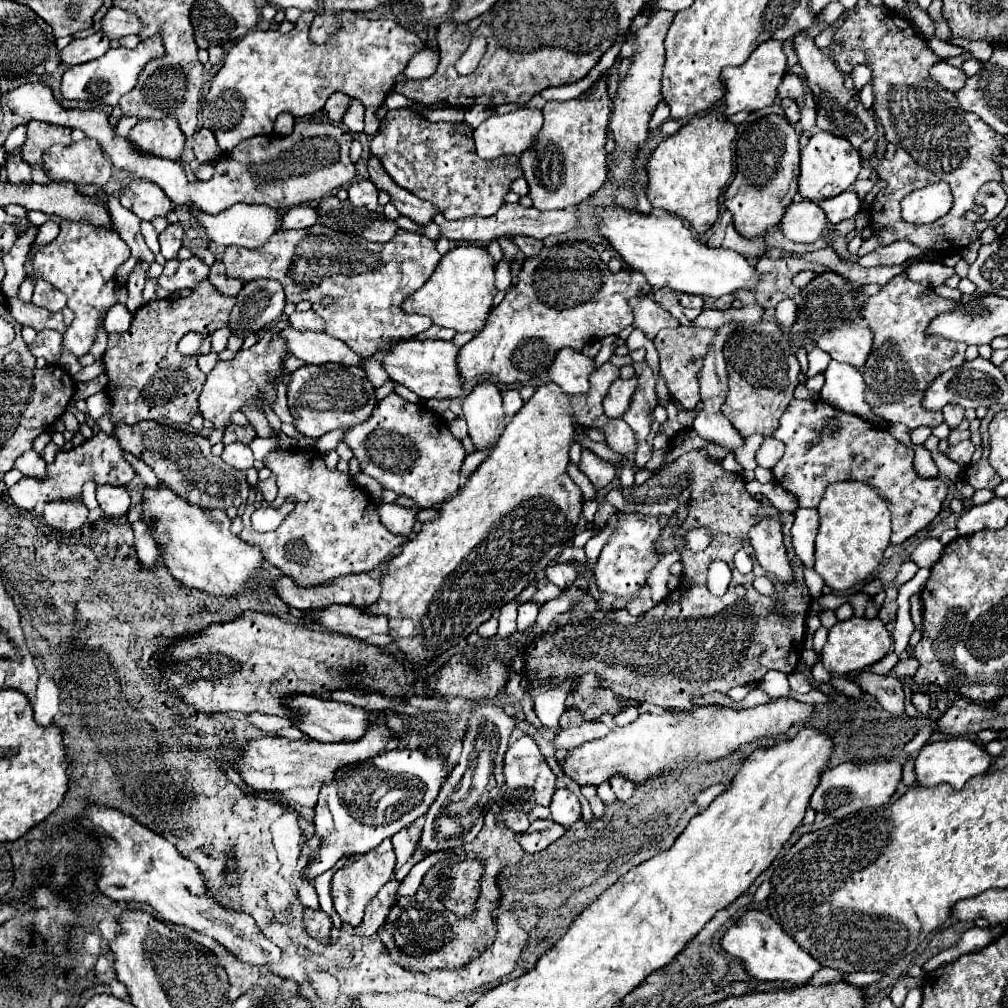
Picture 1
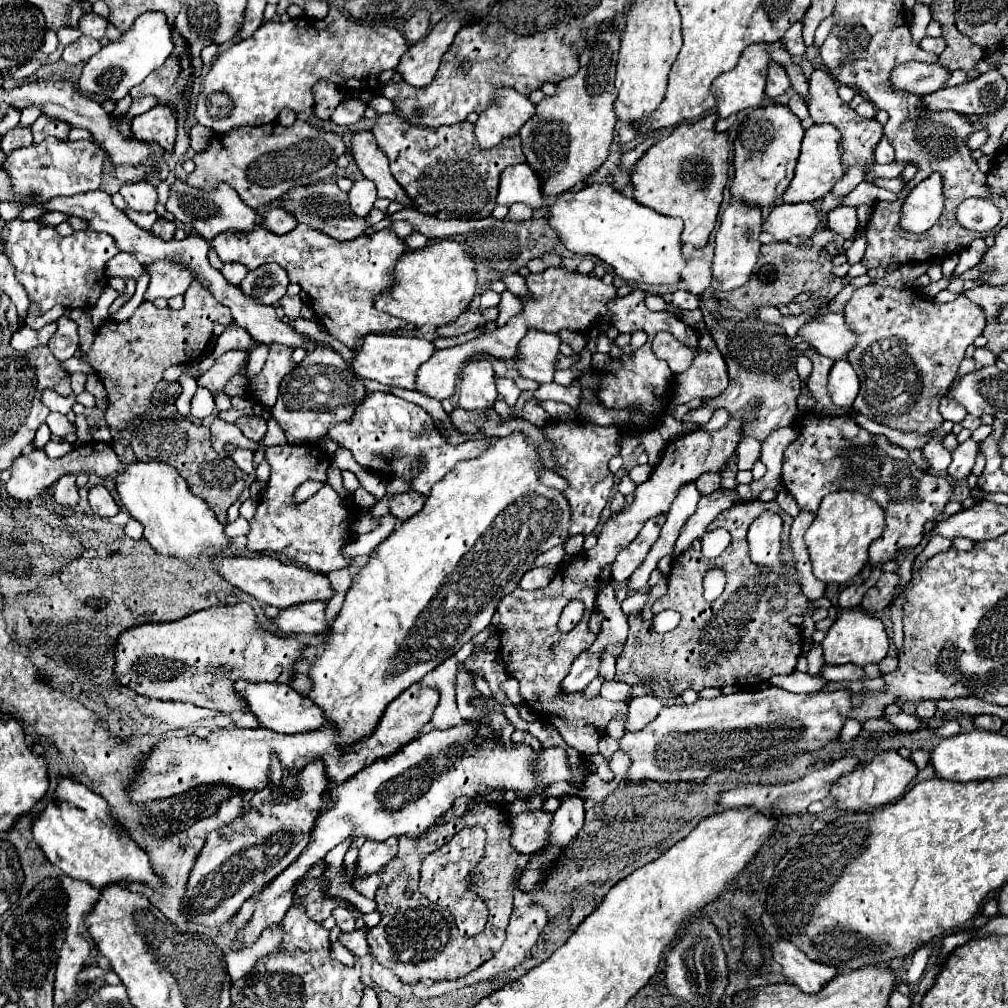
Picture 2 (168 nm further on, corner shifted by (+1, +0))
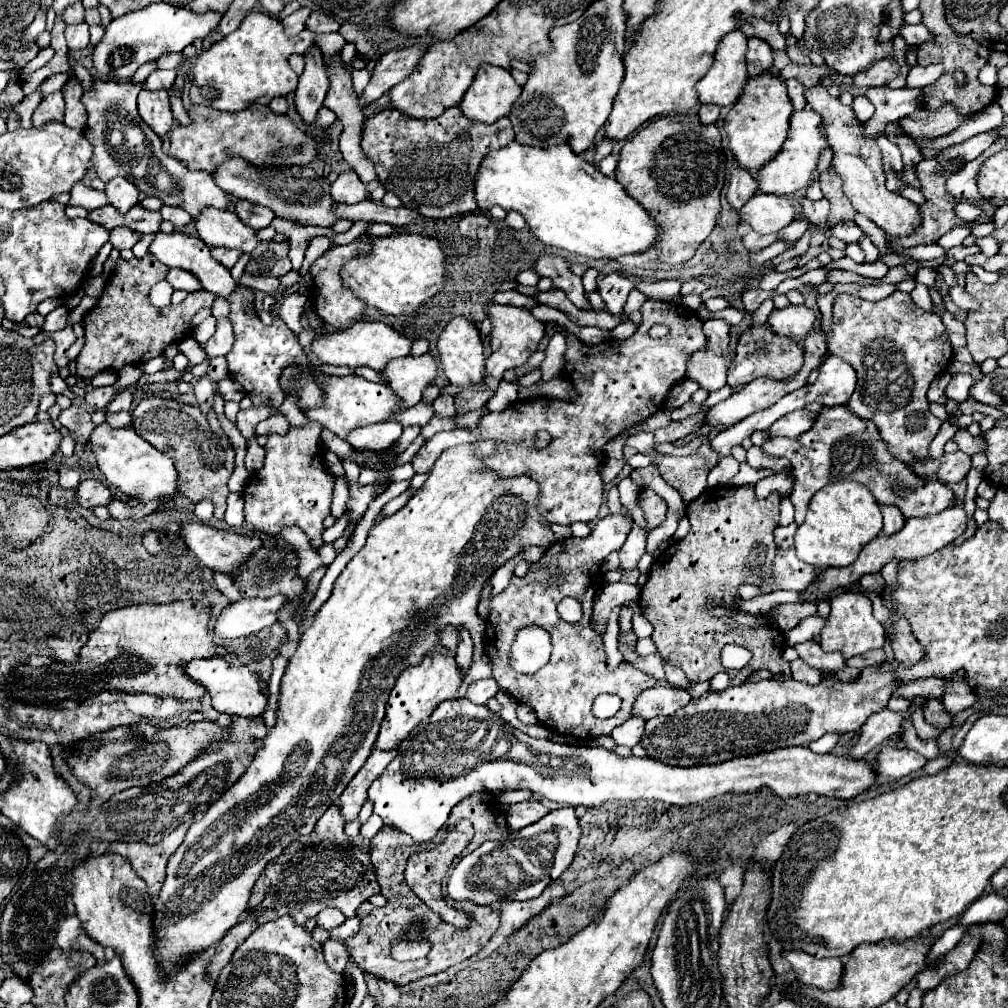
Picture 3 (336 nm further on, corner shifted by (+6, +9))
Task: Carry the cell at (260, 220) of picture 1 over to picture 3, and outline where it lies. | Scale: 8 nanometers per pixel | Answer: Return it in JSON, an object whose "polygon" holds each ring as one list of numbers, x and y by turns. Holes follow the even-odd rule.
{"polygon":[[96,82,92,92,82,96,82,104,88,112,88,124,84,128,86,138,94,146,92,166,100,180,108,182,114,176,124,176,134,182,146,196,156,196,162,204,184,208,194,220,204,208,226,210,230,206,230,196,216,184,214,174,204,170,188,170,180,160,170,158,160,148,160,138,152,132,136,110,136,96,142,90,140,84,130,82],[134,128,140,132,136,142,128,140,126,134,132,134]]}

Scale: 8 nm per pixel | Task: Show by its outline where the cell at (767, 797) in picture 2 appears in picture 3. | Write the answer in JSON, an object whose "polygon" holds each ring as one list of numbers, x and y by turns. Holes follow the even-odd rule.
{"polygon":[[882,710,878,714,872,714,870,720,864,724,864,730,862,730,858,742,848,750,846,756,854,758,854,760,862,760,872,748,888,742,890,736,898,734,900,722,902,722,900,712]]}

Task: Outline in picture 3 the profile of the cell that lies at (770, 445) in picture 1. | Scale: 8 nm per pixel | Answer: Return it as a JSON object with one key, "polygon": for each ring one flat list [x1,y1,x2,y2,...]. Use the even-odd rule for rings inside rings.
{"polygon":[[796,410,796,412,790,412,786,416,782,416,780,420,776,420,770,428,768,428,768,434,770,438,792,438,792,436,800,436,802,432,810,430,812,424,816,420,816,414,810,412,810,410]]}

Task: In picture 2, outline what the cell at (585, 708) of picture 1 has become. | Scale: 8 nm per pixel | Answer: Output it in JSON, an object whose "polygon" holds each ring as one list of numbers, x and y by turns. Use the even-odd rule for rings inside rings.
{"polygon":[[603,583,599,587,595,609,603,615,603,623,597,641,589,647,589,651,603,651,599,675,605,677,605,681,611,681,615,677,615,659,621,655,629,631,627,619,619,607,619,601,615,599,611,583]]}

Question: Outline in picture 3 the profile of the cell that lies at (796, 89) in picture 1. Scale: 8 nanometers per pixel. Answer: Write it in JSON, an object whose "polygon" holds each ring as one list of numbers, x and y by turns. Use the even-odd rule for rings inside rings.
{"polygon":[[748,38,748,74,750,76,760,76,764,72,770,72,774,68,774,58,772,58,772,48,758,38]]}

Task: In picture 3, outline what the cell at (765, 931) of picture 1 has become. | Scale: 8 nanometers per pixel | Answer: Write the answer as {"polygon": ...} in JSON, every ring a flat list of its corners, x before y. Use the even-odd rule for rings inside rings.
{"polygon":[[782,950,782,958,792,964,798,982,820,990,836,990,842,978,842,962,838,958,814,958,802,950]]}

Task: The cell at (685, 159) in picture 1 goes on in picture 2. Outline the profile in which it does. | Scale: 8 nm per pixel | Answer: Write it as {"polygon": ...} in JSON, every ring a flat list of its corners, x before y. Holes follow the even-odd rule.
{"polygon":[[705,115,693,123,677,125,667,137,651,145,631,171,633,199,667,217,679,217,685,223,681,243,705,247,717,223,723,189,729,171,727,133,715,131,717,115]]}

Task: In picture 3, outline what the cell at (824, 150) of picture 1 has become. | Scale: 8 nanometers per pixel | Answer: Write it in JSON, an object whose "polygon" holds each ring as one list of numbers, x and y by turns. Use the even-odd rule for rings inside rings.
{"polygon":[[804,108,800,112,794,112,790,118,790,132,788,140,784,142,782,150,778,152,776,160,768,162,754,178,758,180,758,186,766,194,792,194,796,190,808,188,812,184,814,172,818,168,818,160,822,150,828,146,824,136,824,124,822,116,816,114,812,108]]}

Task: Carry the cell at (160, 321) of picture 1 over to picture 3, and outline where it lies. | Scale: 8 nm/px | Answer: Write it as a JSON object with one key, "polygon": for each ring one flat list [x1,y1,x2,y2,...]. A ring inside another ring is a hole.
{"polygon":[[146,254,142,260,118,260,116,270,106,282,98,306,94,306,82,320,86,328,86,342,76,358,78,376,92,380,102,370,120,370,126,364,142,364,150,358,160,356,170,344,180,342,182,338,192,334,192,316,200,308,210,308,216,296,210,294,208,300,208,292,204,294,204,290,196,290,190,292,188,298,178,306,152,306,148,302,149,291,157,282,165,279,165,269,166,266,160,264,152,254]]}

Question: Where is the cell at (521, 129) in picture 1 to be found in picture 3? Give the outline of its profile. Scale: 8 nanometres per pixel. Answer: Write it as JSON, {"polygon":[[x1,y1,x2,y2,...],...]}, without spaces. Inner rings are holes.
{"polygon":[[484,64,460,102,460,110,470,120,492,124,510,114,520,92,522,88,514,82,508,70]]}

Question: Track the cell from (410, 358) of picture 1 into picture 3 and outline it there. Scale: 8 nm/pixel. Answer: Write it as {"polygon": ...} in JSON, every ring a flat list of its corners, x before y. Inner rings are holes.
{"polygon":[[362,320,362,322,356,322,354,326,350,326,346,330,316,336,312,340,310,348,316,354,316,358,324,364,350,366,350,368,368,366,376,372,382,372,388,366,390,360,410,354,412,340,408,340,406,336,402,336,400,332,396,332,392,326,388,326,384,322,366,322,366,320]]}

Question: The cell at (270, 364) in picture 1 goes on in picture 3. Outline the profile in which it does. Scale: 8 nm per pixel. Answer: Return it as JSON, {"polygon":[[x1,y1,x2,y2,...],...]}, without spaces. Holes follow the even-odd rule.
{"polygon":[[222,318,222,320,218,320,218,324,216,324,216,332,214,332,214,336,212,336,212,338,206,342,204,350,206,350,208,358,226,356,226,354,230,352,232,344,234,344,232,324,230,324,230,320]]}

